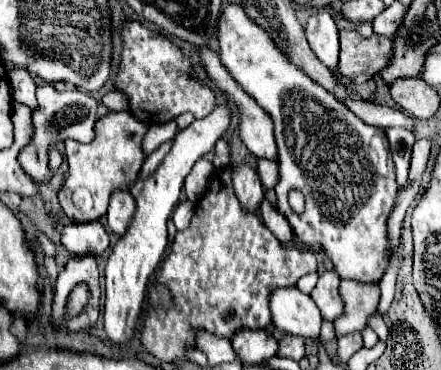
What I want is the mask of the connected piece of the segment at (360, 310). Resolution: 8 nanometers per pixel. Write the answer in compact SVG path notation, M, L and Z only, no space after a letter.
M354 280L340 282L340 294L344 298L346 310L334 322L336 334L344 336L350 332L362 332L368 324L368 318L374 314L380 300L378 284L358 284Z

